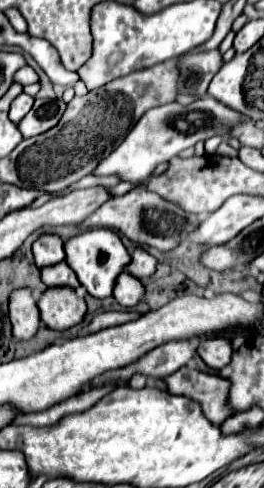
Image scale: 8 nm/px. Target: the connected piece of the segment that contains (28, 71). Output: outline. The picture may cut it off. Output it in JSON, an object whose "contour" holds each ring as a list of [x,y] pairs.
{"contour":[[[24,66],[24,68],[20,68],[20,72],[16,74],[16,82],[20,82],[22,86],[34,84],[34,82],[38,82],[38,74],[34,72],[32,66]]]}

